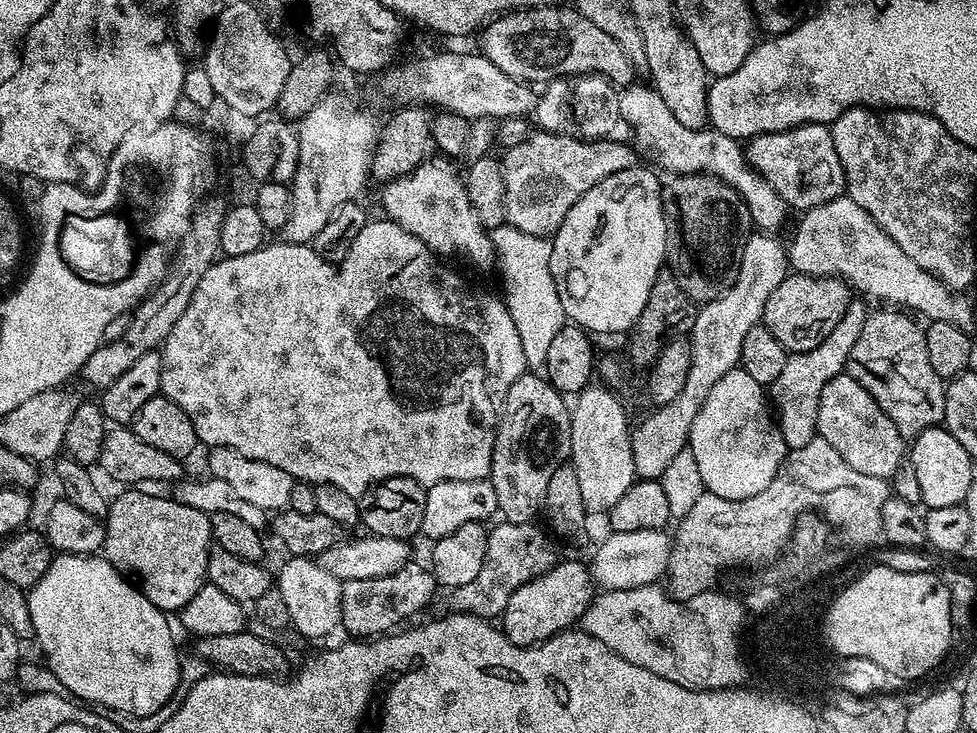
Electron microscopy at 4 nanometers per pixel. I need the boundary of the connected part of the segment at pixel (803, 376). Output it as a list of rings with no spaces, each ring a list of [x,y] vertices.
[[[858,300],[851,301],[843,318],[830,331],[829,336],[810,351],[789,355],[782,374],[778,374],[778,378],[772,381],[770,404],[774,409],[774,416],[778,421],[782,438],[787,442],[789,449],[806,446],[806,442],[810,442],[818,434],[816,419],[822,386],[826,386],[830,378],[841,375],[845,371],[850,350],[858,334],[861,333],[867,317],[868,309],[866,310]]]

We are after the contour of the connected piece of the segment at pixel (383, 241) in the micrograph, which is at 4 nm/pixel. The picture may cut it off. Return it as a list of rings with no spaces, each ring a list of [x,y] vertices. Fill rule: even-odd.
[[[387,218],[369,219],[366,226],[362,226],[358,238],[354,238],[354,246],[346,254],[346,258],[339,262],[333,262],[324,259],[315,247],[308,244],[290,244],[279,242],[280,244],[265,243],[263,248],[254,250],[254,254],[238,254],[237,256],[224,256],[217,259],[214,264],[206,270],[202,280],[198,283],[198,288],[194,290],[192,301],[186,310],[183,311],[181,318],[175,322],[174,328],[170,330],[169,336],[165,338],[162,345],[162,382],[160,383],[160,392],[166,398],[170,398],[194,422],[197,441],[201,445],[208,444],[209,449],[214,448],[233,448],[238,450],[238,454],[246,454],[246,458],[258,458],[258,462],[270,462],[270,466],[278,466],[278,470],[286,470],[292,479],[297,482],[307,482],[313,486],[318,484],[333,484],[346,494],[354,497],[362,497],[366,490],[379,480],[389,480],[395,476],[408,476],[412,480],[425,486],[437,484],[443,480],[486,480],[492,474],[492,451],[496,449],[496,429],[500,426],[500,417],[504,411],[504,403],[508,397],[510,386],[520,376],[525,375],[526,365],[524,355],[522,354],[522,341],[518,338],[518,326],[514,326],[514,318],[510,314],[507,303],[500,300],[492,292],[483,292],[480,288],[471,288],[458,273],[452,268],[447,268],[443,259],[437,258],[431,251],[425,250],[424,243],[414,234],[407,232],[402,226],[398,226],[392,220]]]

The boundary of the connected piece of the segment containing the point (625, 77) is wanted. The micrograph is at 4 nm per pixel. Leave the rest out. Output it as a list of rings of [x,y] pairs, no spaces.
[[[572,6],[523,7],[514,12],[505,12],[487,21],[479,36],[479,51],[494,66],[516,80],[523,81],[528,71],[537,70],[547,70],[571,78],[595,74],[607,77],[616,86],[631,85],[634,80],[631,60],[622,46]]]

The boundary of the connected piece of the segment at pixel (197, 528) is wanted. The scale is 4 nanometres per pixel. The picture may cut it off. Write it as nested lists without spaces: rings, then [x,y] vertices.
[[[124,490],[121,496],[112,496],[104,526],[103,559],[109,560],[118,571],[139,588],[140,593],[166,614],[179,613],[180,609],[198,594],[208,579],[208,553],[214,547],[212,521],[209,513],[182,506],[167,495],[155,496],[144,490]]]

